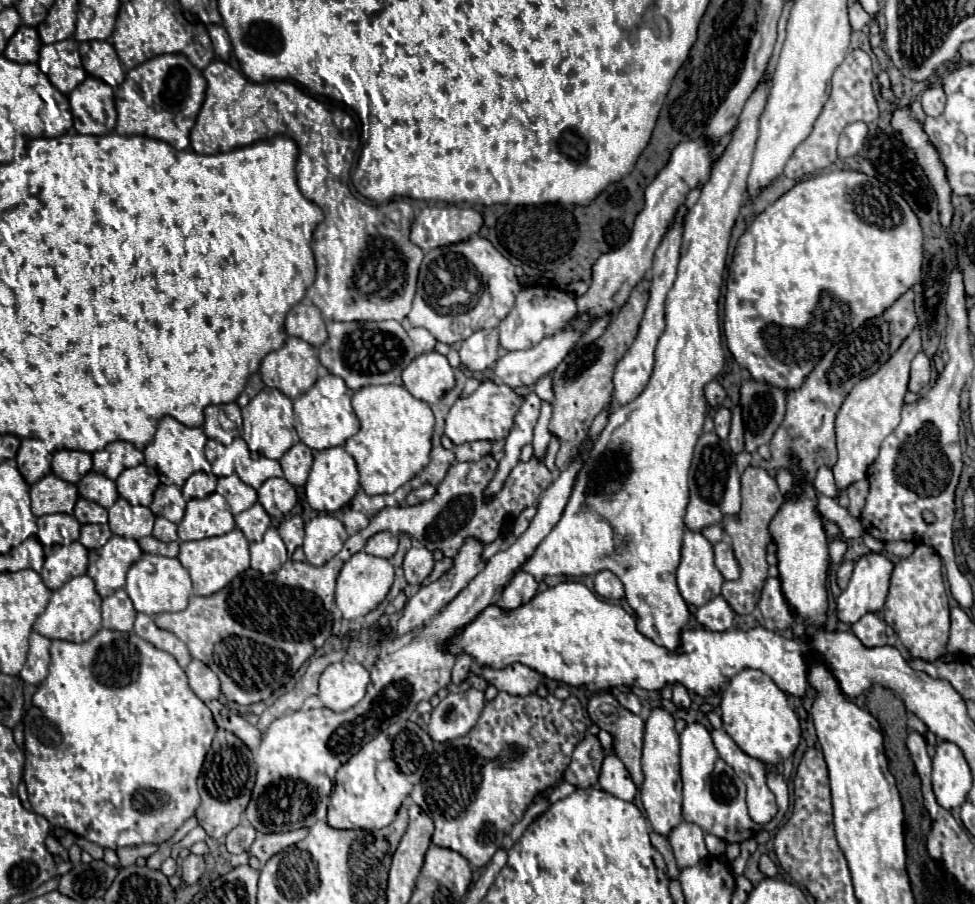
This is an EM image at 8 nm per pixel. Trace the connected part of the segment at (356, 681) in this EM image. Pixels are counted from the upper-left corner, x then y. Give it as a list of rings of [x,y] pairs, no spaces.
[[[336,662],[322,672],[318,698],[326,708],[346,712],[364,698],[368,682],[370,674],[360,662]]]

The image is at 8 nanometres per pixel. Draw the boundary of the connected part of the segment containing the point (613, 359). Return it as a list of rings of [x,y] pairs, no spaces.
[[[648,280],[638,282],[634,286],[634,290],[630,292],[626,304],[618,310],[616,318],[606,328],[606,332],[592,344],[570,352],[570,356],[566,356],[566,360],[562,360],[562,364],[558,364],[558,368],[554,368],[554,372],[552,372],[552,386],[554,386],[556,400],[552,402],[550,432],[560,440],[560,450],[556,456],[558,470],[566,468],[566,464],[574,456],[576,448],[586,438],[592,420],[612,400],[614,364],[626,354],[626,350],[630,348],[630,344],[634,342],[634,338],[638,334],[638,326],[640,326],[640,320],[644,316],[644,308],[648,302],[648,288],[650,288]]]

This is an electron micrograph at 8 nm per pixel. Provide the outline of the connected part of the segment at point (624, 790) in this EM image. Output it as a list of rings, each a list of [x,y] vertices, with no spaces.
[[[608,754],[602,760],[602,770],[600,770],[596,788],[626,801],[632,801],[637,792],[637,787],[630,780],[630,774],[626,772],[624,764],[618,758],[614,758],[612,754]]]

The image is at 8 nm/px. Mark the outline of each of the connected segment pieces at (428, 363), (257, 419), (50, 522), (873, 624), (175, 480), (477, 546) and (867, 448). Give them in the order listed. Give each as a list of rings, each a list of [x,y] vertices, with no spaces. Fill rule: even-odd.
[[[436,350],[420,354],[410,362],[402,372],[404,388],[418,400],[436,404],[448,390],[454,388],[454,370],[448,364],[446,356]]]
[[[264,388],[258,392],[246,408],[242,408],[242,438],[246,440],[248,448],[252,452],[260,452],[266,458],[280,460],[282,454],[296,442],[296,430],[294,430],[294,412],[292,412],[292,400],[284,396],[276,388]]]
[[[50,514],[38,518],[38,538],[44,546],[70,544],[78,540],[80,524],[70,514]]]
[[[878,612],[864,614],[856,624],[852,624],[852,632],[868,648],[884,646],[886,644],[886,622],[884,622],[882,614],[878,614]]]
[[[164,416],[158,424],[156,436],[152,444],[146,446],[144,456],[146,456],[146,466],[156,468],[160,474],[164,474],[172,484],[178,488],[184,486],[184,482],[194,474],[194,472],[210,472],[210,464],[204,456],[204,446],[206,446],[208,436],[202,432],[202,428],[188,428],[174,420],[172,416]]]
[[[466,538],[466,542],[462,544],[462,548],[458,550],[458,554],[454,556],[452,560],[452,568],[440,576],[436,582],[424,586],[418,590],[416,596],[412,596],[408,602],[406,602],[406,608],[404,608],[404,616],[400,618],[398,626],[396,626],[396,636],[406,636],[410,632],[414,632],[414,628],[422,628],[434,614],[438,614],[462,588],[466,588],[466,584],[484,568],[484,560],[482,560],[482,550],[484,550],[484,542],[476,540],[476,538]]]
[[[916,328],[896,350],[896,354],[890,356],[882,368],[860,380],[852,392],[846,396],[844,404],[840,406],[836,414],[836,446],[838,446],[838,462],[832,466],[834,480],[838,492],[846,490],[852,482],[866,478],[868,466],[876,460],[878,448],[882,440],[900,424],[900,410],[904,404],[904,394],[908,390],[908,376],[910,376],[910,362],[920,352],[922,340],[920,330]]]

